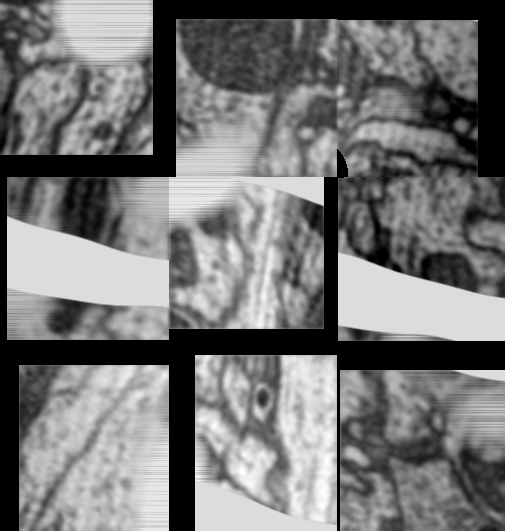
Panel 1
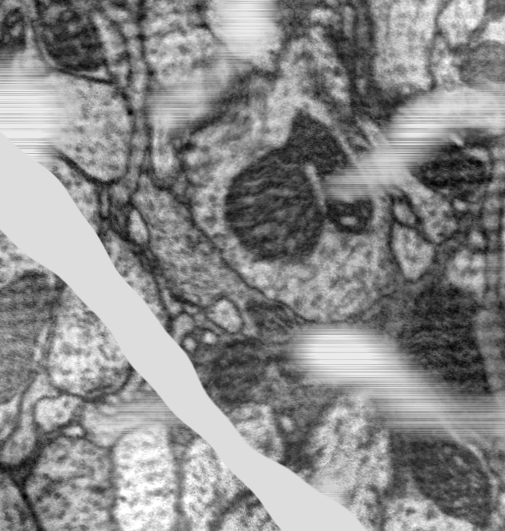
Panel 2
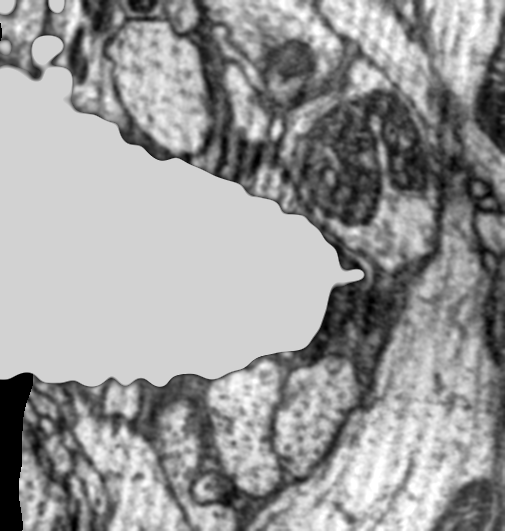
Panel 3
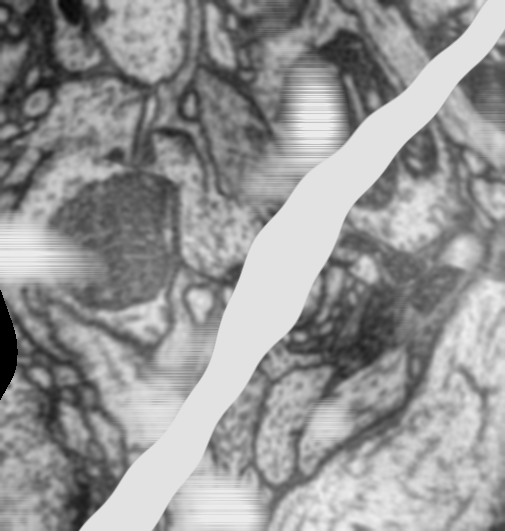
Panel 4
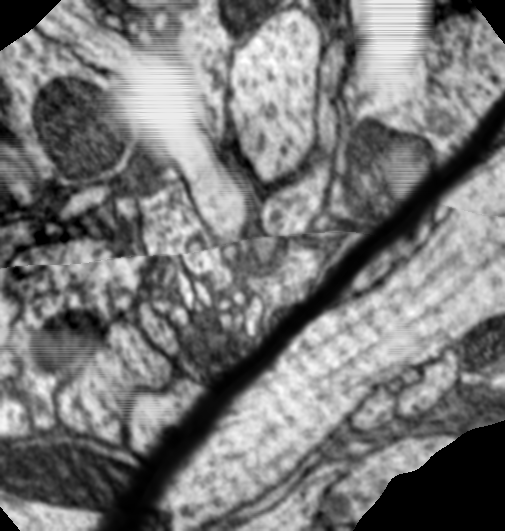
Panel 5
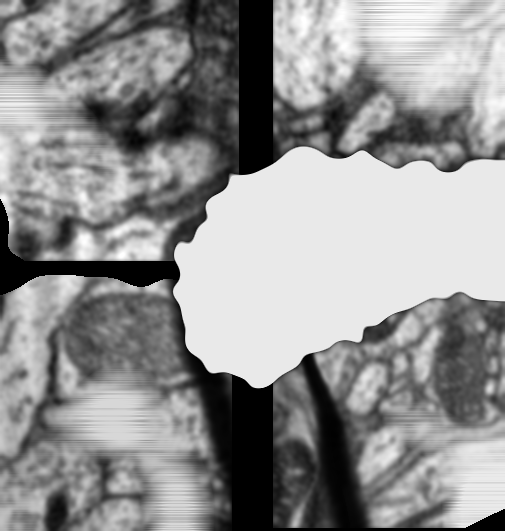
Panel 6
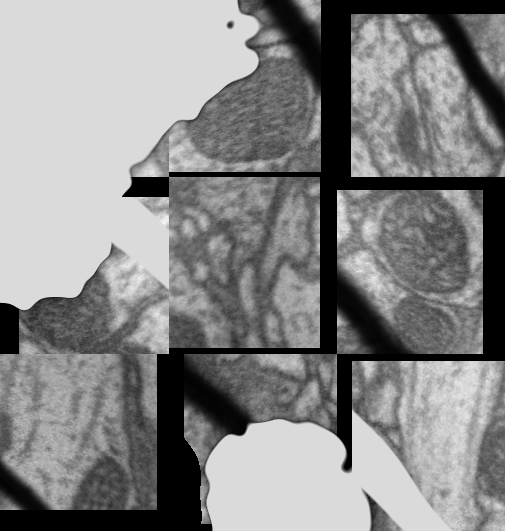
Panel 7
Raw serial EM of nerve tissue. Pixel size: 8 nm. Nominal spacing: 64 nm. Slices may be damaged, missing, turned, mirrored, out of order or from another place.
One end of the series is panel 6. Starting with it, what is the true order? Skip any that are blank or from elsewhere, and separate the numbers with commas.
6, 2, 4, 3, 1, 7, 5

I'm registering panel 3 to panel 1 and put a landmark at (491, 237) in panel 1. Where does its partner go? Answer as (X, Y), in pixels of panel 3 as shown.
(350, 22)

